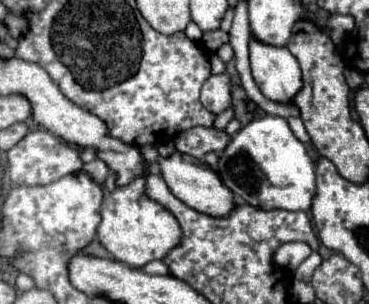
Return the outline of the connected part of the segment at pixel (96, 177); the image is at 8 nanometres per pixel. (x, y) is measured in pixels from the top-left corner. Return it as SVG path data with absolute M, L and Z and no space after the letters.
M92 160L92 162L88 162L88 164L84 164L82 166L82 172L86 172L94 182L98 182L98 184L104 184L104 180L106 180L106 176L108 176L108 168L106 168L106 164L102 162L102 160Z

